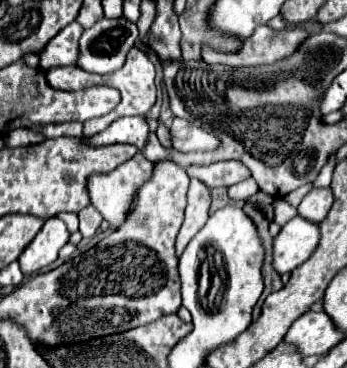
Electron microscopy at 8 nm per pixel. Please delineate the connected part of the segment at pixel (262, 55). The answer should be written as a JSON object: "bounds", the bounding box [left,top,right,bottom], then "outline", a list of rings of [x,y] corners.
{"bounds":[203,25,309,67],"outline":[[[263,25],[247,41],[243,41],[237,53],[225,55],[209,47],[203,47],[203,59],[207,63],[223,63],[223,65],[235,65],[235,67],[241,67],[241,65],[255,67],[255,65],[277,63],[293,55],[293,51],[297,51],[297,47],[301,47],[301,43],[307,37],[309,33],[303,33],[303,31],[275,31]]]}

